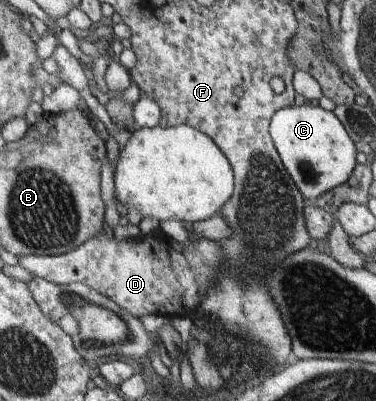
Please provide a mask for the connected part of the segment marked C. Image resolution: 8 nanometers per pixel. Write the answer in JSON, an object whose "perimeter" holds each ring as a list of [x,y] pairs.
{"perimeter":[[[307,101],[303,106],[287,107],[280,110],[271,121],[271,134],[279,151],[283,164],[300,188],[304,198],[320,198],[341,185],[346,185],[352,172],[356,169],[356,144],[344,124],[336,117],[334,111],[322,102]]]}

